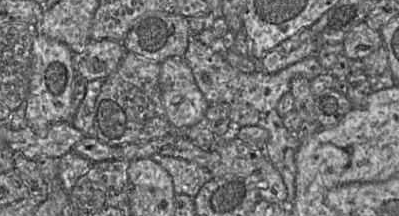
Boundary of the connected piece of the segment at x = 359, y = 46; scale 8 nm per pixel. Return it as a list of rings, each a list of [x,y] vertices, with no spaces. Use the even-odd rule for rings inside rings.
[[[362,21],[355,25],[343,40],[343,52],[350,60],[364,59],[383,45],[380,31],[373,29],[367,21]]]

